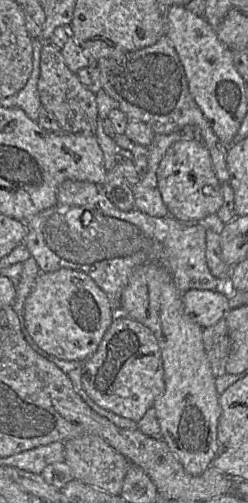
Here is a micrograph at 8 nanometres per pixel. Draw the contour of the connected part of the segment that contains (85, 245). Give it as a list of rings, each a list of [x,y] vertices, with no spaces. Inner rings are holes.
[[[66,180],[58,188],[55,205],[36,214],[26,224],[28,232],[23,244],[36,260],[41,273],[62,268],[84,272],[111,299],[119,299],[135,267],[150,263],[165,268],[171,274],[180,293],[191,289],[219,290],[219,285],[222,284],[212,275],[206,263],[207,228],[202,222],[183,223],[170,215],[153,217],[137,209],[121,211],[106,196],[104,185]]]

